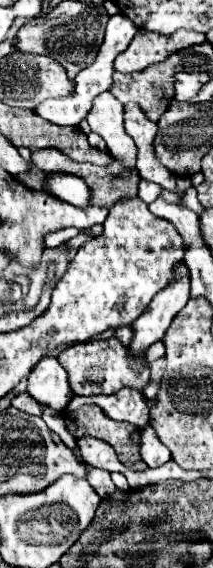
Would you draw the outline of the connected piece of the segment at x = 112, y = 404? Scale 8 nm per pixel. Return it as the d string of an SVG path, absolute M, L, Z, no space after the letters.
M122 389L114 395L98 395L98 397L80 397L76 395L70 403L68 403L68 411L78 409L86 403L96 403L102 407L102 411L112 417L114 421L126 421L132 423L136 427L146 427L150 423L150 409L148 405L142 401L142 393L136 389Z

